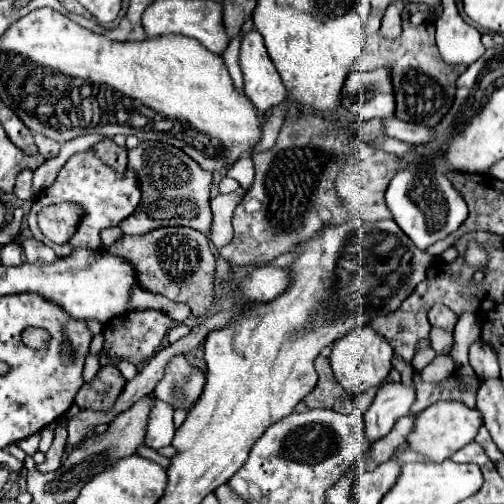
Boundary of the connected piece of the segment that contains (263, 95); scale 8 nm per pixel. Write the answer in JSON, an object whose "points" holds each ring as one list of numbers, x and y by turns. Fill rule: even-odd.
{"points":[[256,29,244,33,240,41,240,69,246,95,260,115,286,99,286,89,268,57,262,35]]}

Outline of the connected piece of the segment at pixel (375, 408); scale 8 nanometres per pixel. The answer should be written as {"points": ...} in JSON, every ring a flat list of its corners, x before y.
{"points":[[402,383,384,385,384,389,378,389,374,403,364,413,364,437,368,439,368,443,386,437,394,421,410,413,410,405,414,403,414,399,416,393]]}

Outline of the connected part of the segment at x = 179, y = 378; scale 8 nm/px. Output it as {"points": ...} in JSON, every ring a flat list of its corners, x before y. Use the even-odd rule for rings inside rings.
{"points":[[176,355,170,361,162,381,156,385,154,393,160,401,166,403,182,401,186,405,194,405,202,395,204,385,206,385,206,373,202,369,194,369,194,365,184,355],[176,391,182,395,182,399,174,397]]}

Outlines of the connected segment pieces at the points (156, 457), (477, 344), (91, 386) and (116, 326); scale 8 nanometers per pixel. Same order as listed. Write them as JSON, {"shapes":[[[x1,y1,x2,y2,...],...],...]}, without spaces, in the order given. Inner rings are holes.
{"shapes":[[[141,445,137,449,136,453,142,457,149,458,149,459,159,463,163,467,168,467,168,465,170,465,169,458,160,455,157,451,150,449,144,445]],[[480,335,472,345,470,345,470,365,476,371,478,379,496,379,500,375,500,365,498,365,498,353,490,347,490,343]],[[104,365,90,383,82,385,76,395,76,405,94,411,110,411,124,385,126,379,122,377,122,373,114,365]],[[144,309,144,311,128,311,104,325,104,353,110,363,128,361,128,363,142,363,148,361,162,345,164,337,168,335,172,327,172,319,164,311,156,309]]]}

